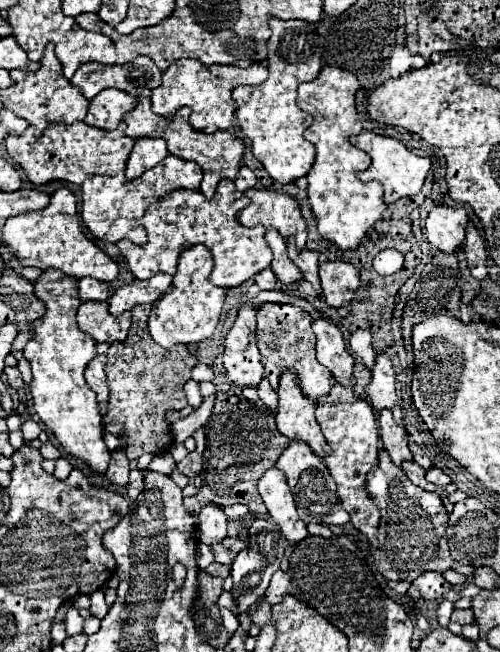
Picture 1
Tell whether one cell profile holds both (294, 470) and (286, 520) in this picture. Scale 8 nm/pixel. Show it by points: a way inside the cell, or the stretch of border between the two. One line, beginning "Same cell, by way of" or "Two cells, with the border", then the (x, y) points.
Two cells, with the border (276, 466), (277, 470), (283, 471), (283, 474), (286, 476), (298, 515), (307, 524)

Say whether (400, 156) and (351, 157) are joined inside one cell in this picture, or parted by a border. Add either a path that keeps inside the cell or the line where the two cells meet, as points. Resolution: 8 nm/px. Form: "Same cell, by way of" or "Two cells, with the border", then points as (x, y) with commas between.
Two cells, with the border (350, 138), (350, 143), (354, 147), (365, 151), (371, 157), (370, 167), (362, 171), (358, 175), (359, 177)

